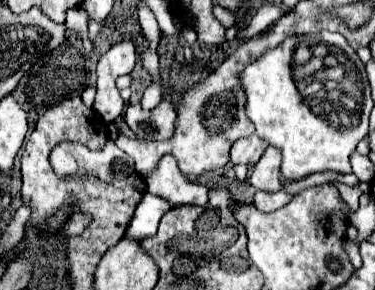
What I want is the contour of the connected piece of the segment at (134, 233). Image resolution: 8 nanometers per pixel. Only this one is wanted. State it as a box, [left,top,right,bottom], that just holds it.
[125,193,171,239]

